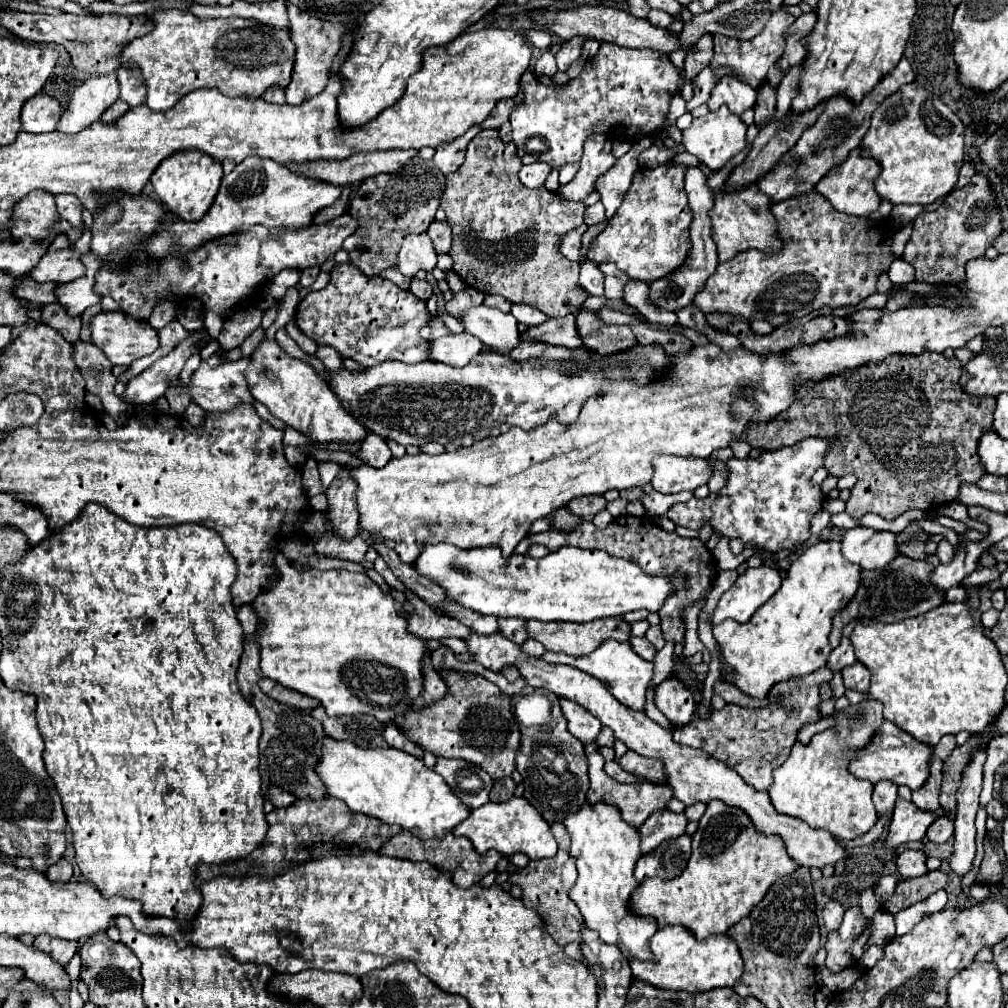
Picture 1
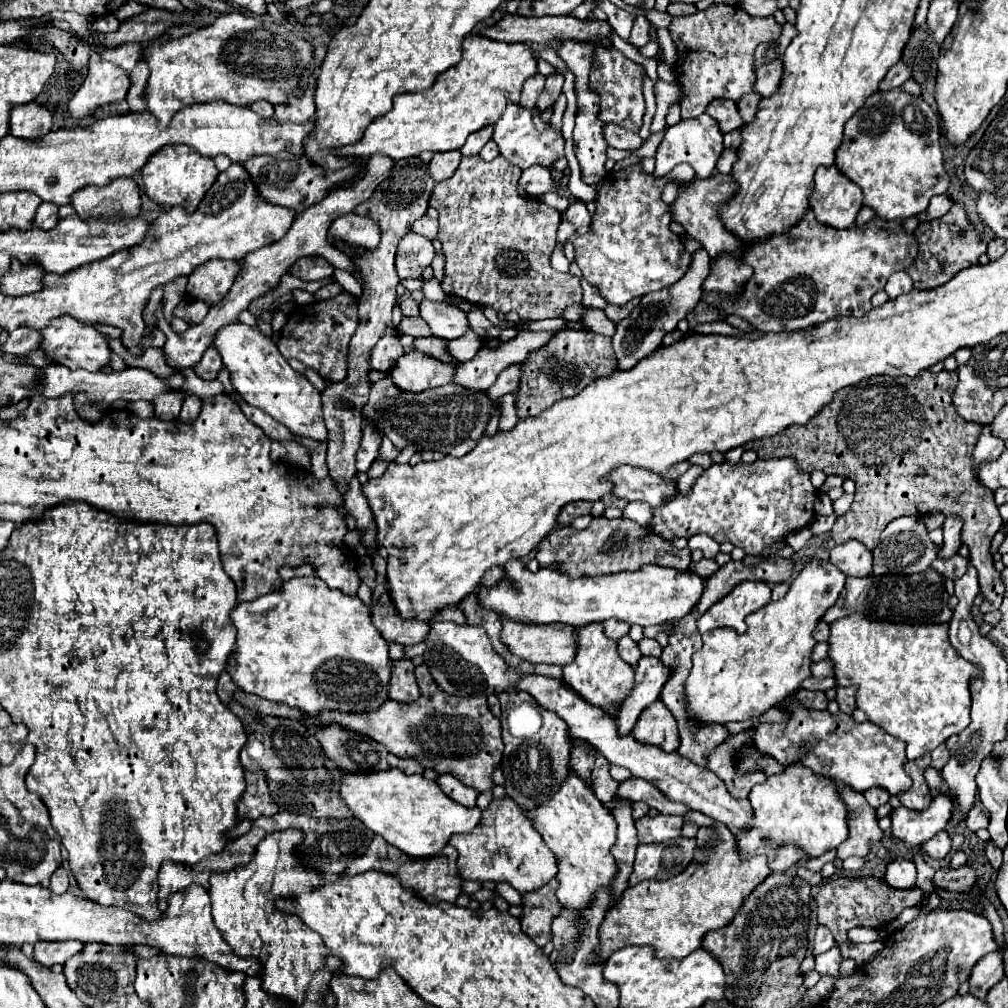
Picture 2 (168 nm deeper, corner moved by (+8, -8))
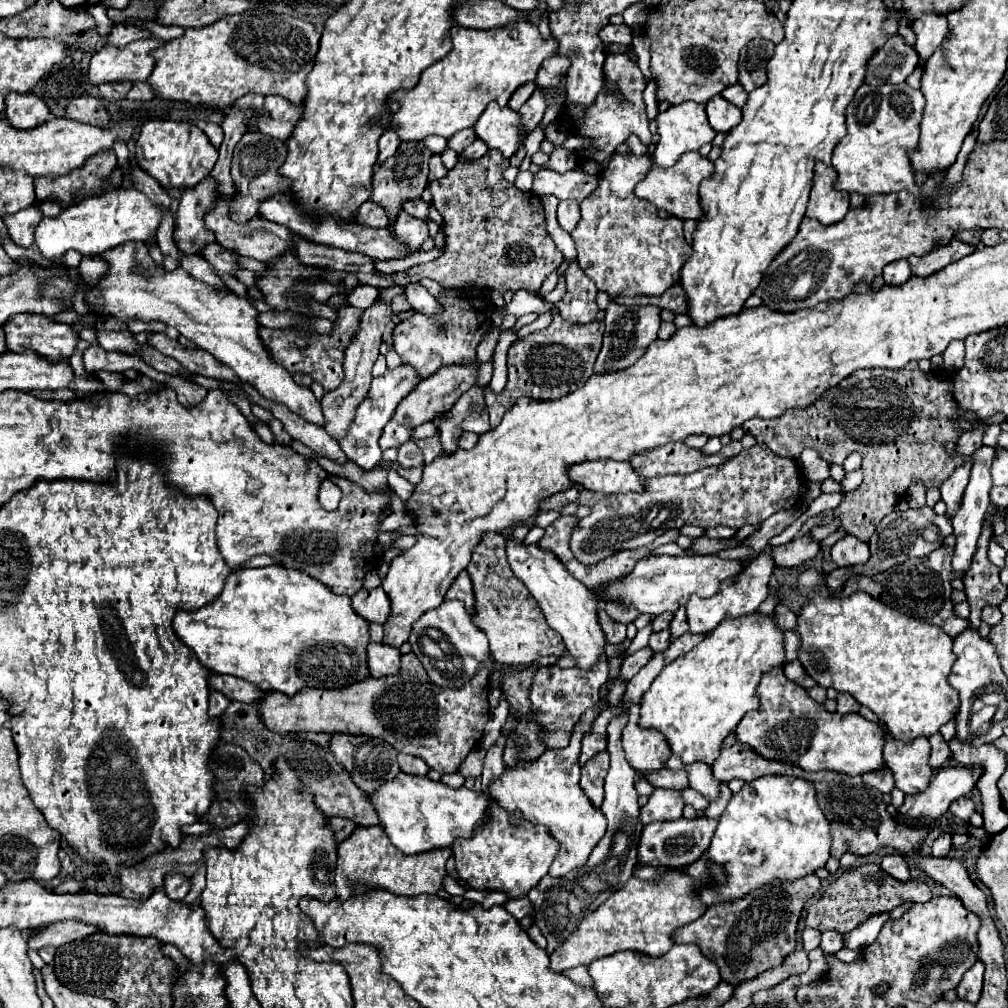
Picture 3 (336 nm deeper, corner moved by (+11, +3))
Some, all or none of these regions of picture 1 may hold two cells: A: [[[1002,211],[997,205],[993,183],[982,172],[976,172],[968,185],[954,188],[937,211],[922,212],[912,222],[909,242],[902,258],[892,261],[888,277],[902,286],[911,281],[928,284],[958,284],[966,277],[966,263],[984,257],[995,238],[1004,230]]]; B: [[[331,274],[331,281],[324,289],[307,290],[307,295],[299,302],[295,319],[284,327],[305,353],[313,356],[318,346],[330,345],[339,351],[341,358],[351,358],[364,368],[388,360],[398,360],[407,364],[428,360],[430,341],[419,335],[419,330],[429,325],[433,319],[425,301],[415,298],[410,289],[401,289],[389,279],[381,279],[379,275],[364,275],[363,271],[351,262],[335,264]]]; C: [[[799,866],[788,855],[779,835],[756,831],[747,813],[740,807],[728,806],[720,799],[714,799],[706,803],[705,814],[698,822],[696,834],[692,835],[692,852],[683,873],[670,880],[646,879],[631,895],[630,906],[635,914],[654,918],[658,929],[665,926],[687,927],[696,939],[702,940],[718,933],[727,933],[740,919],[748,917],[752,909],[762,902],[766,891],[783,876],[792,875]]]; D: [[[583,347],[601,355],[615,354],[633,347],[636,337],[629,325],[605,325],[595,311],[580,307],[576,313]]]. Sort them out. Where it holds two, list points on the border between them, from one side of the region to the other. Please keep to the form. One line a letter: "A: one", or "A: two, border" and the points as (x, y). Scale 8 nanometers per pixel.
A: two, border (901, 258), (914, 269), (915, 280)
B: two, border (294, 319), (294, 322), (317, 346)
C: one
D: one

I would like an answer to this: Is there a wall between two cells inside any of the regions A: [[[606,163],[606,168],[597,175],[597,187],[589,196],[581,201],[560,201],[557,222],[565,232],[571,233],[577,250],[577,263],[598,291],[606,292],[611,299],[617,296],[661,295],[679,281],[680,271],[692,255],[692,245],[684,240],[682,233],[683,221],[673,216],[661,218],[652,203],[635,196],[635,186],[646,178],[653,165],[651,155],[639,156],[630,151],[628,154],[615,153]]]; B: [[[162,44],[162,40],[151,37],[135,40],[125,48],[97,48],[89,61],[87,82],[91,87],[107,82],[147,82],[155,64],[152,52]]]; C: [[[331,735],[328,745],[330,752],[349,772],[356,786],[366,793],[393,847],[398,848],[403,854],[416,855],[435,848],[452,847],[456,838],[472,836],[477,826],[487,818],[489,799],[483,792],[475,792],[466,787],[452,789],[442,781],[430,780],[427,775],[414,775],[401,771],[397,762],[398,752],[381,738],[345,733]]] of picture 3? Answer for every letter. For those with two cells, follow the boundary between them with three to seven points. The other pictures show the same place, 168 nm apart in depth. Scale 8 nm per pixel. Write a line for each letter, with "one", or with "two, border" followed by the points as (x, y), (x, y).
A: two, border (581, 201), (579, 203), (579, 220), (572, 229), (572, 232)
B: one
C: two, border (401, 771), (391, 778), (385, 779), (377, 788), (366, 794)

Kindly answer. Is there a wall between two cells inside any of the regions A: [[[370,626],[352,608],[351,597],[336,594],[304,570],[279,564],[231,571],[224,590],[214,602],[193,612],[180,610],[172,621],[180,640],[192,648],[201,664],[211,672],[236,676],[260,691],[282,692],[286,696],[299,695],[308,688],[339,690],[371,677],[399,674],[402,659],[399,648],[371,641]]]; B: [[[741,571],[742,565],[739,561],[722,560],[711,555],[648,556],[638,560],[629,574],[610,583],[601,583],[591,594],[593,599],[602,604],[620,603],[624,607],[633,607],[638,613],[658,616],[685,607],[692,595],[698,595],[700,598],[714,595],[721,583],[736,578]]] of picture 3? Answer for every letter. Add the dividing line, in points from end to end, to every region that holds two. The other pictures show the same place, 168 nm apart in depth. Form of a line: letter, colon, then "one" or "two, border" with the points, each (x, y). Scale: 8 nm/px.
A: two, border (371, 641), (366, 648), (367, 664), (371, 676)
B: one

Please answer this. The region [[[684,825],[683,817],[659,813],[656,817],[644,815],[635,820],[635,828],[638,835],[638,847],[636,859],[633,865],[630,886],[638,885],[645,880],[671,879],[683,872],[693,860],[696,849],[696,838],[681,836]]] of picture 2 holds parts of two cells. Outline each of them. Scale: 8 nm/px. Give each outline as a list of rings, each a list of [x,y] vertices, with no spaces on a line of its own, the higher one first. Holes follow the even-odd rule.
[[[659,813],[656,817],[644,815],[635,820],[638,844],[663,843],[678,839],[684,825],[683,817]]]
[[[683,836],[670,842],[638,844],[633,872],[629,879],[630,886],[638,885],[645,880],[666,880],[676,877],[693,860],[696,845],[696,838],[686,838]]]

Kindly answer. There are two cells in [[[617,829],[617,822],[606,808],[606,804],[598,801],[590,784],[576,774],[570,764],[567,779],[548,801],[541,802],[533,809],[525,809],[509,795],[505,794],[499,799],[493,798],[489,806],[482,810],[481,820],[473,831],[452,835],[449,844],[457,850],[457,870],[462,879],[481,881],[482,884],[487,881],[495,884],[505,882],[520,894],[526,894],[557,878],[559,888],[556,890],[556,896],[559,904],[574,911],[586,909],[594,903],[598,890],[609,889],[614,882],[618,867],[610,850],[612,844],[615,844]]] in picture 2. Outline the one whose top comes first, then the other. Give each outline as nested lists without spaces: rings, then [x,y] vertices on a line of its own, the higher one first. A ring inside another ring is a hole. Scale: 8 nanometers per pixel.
[[[571,764],[568,765],[567,779],[548,801],[533,809],[522,810],[531,820],[532,827],[543,837],[544,843],[560,857],[560,873],[556,876],[559,881],[556,890],[559,904],[570,911],[586,909],[594,903],[598,890],[609,889],[618,874],[616,861],[610,853],[618,827],[610,810],[598,801],[590,784],[576,774]]]
[[[509,795],[489,802],[482,810],[482,817],[473,831],[455,834],[449,841],[458,853],[457,870],[467,881],[508,883],[520,894],[540,889],[560,873],[560,857],[555,855],[543,837],[532,827],[531,820],[524,815],[522,807]]]

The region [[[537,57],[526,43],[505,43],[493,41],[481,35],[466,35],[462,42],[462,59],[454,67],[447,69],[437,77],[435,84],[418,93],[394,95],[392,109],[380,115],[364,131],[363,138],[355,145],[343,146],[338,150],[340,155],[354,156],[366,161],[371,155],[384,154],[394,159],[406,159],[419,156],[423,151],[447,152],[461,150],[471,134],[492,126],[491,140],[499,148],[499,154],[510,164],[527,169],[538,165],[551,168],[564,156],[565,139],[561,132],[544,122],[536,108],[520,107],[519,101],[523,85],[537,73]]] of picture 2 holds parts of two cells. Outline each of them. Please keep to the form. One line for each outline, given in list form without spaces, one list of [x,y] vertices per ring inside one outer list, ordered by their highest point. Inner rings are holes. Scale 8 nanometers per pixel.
[[[466,35],[459,63],[441,73],[429,89],[394,95],[391,111],[368,125],[358,143],[343,146],[338,153],[364,161],[371,155],[384,154],[397,162],[401,158],[419,156],[423,151],[461,150],[471,134],[493,126],[508,104],[519,104],[523,85],[538,75],[537,59],[530,44]]]
[[[508,104],[502,117],[492,126],[491,140],[499,148],[499,154],[510,164],[527,169],[538,165],[551,168],[555,162],[564,156],[565,139],[561,132],[552,128],[549,122],[544,122],[536,108],[523,108],[519,104]]]

